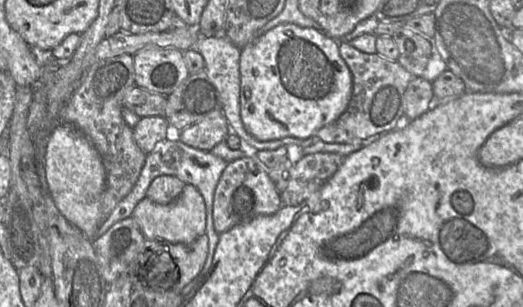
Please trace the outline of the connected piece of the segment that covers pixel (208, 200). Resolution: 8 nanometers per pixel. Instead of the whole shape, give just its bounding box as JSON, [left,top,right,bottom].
[108,127,228,276]

